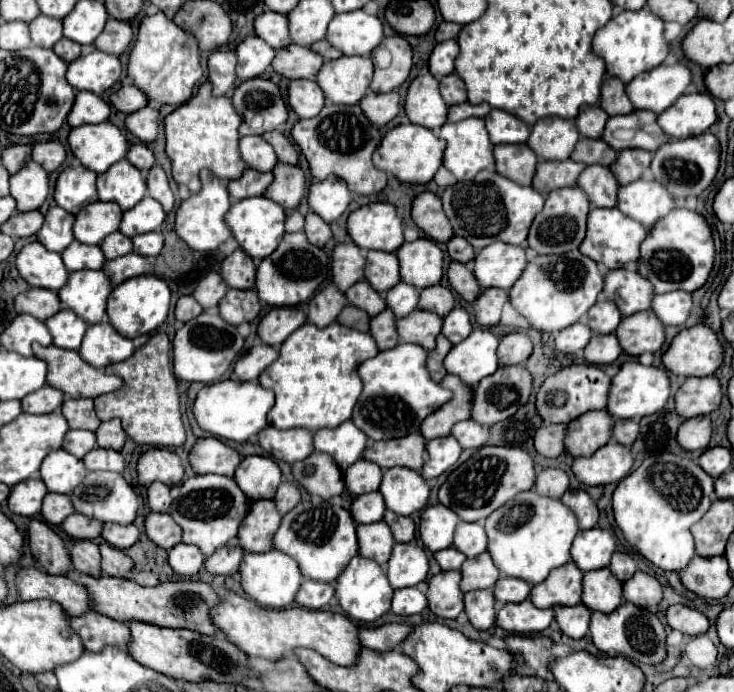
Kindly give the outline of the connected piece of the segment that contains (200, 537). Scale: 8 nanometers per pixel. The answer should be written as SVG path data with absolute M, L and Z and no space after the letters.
M195 475L181 483L179 497L173 499L169 509L171 517L183 529L183 543L197 545L205 557L209 557L215 549L227 545L227 541L237 537L239 523L247 515L249 499L241 493L239 485L231 477L223 475Z

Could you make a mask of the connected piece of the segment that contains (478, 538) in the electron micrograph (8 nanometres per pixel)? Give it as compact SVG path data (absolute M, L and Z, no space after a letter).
M461 521L455 529L453 547L465 553L467 557L475 557L487 549L487 535L483 523L465 523Z

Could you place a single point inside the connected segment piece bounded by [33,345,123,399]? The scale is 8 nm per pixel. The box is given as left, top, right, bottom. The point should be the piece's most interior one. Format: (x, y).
(66, 370)

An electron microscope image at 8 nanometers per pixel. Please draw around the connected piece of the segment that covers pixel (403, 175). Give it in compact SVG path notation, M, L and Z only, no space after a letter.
M407 123L407 125L397 125L393 127L379 143L375 155L373 155L373 165L393 177L397 177L401 183L417 183L425 185L433 179L435 171L441 167L443 161L443 151L445 151L445 141L439 139L433 131Z

